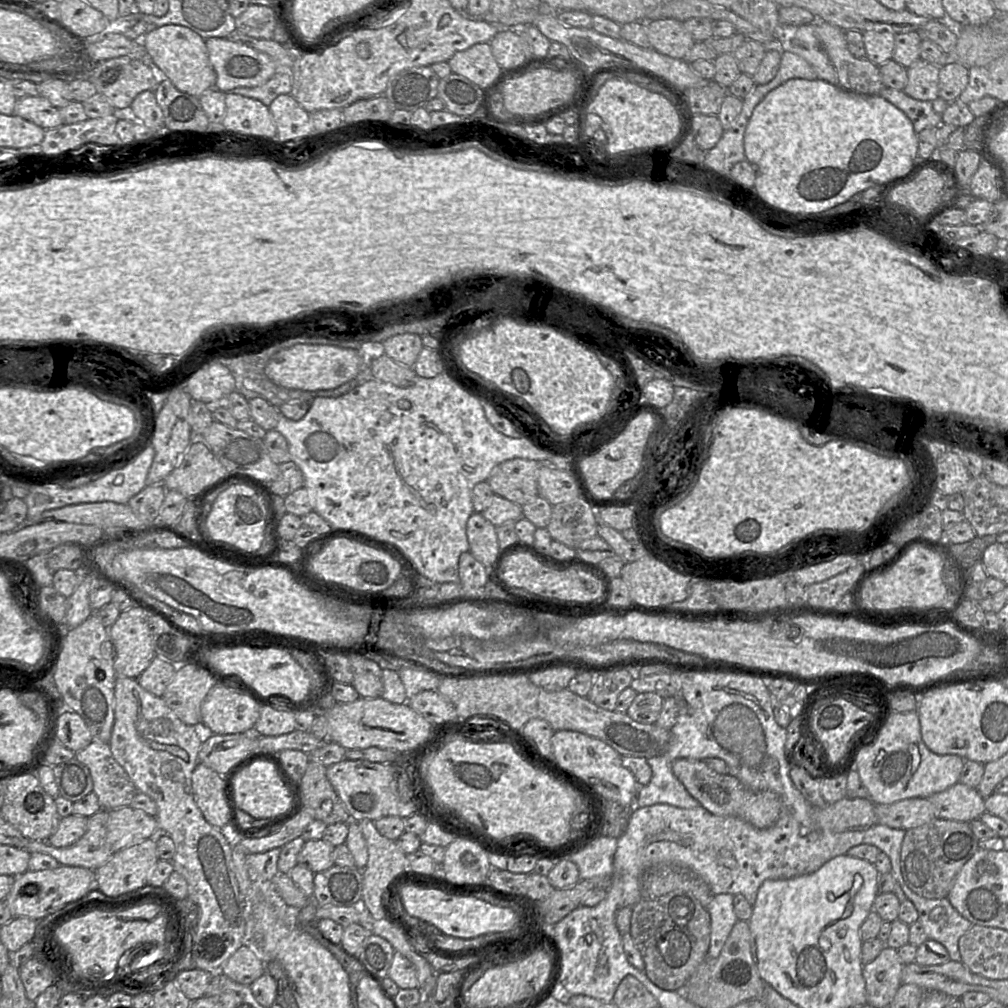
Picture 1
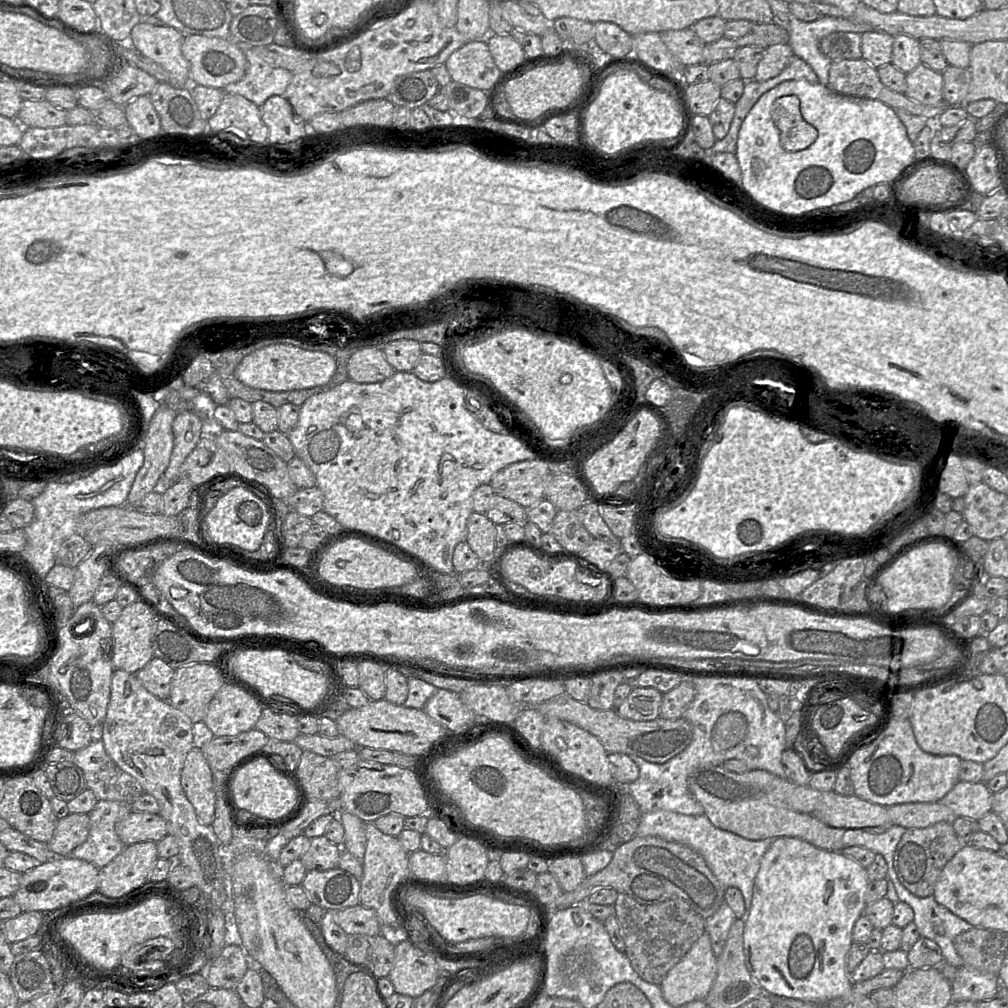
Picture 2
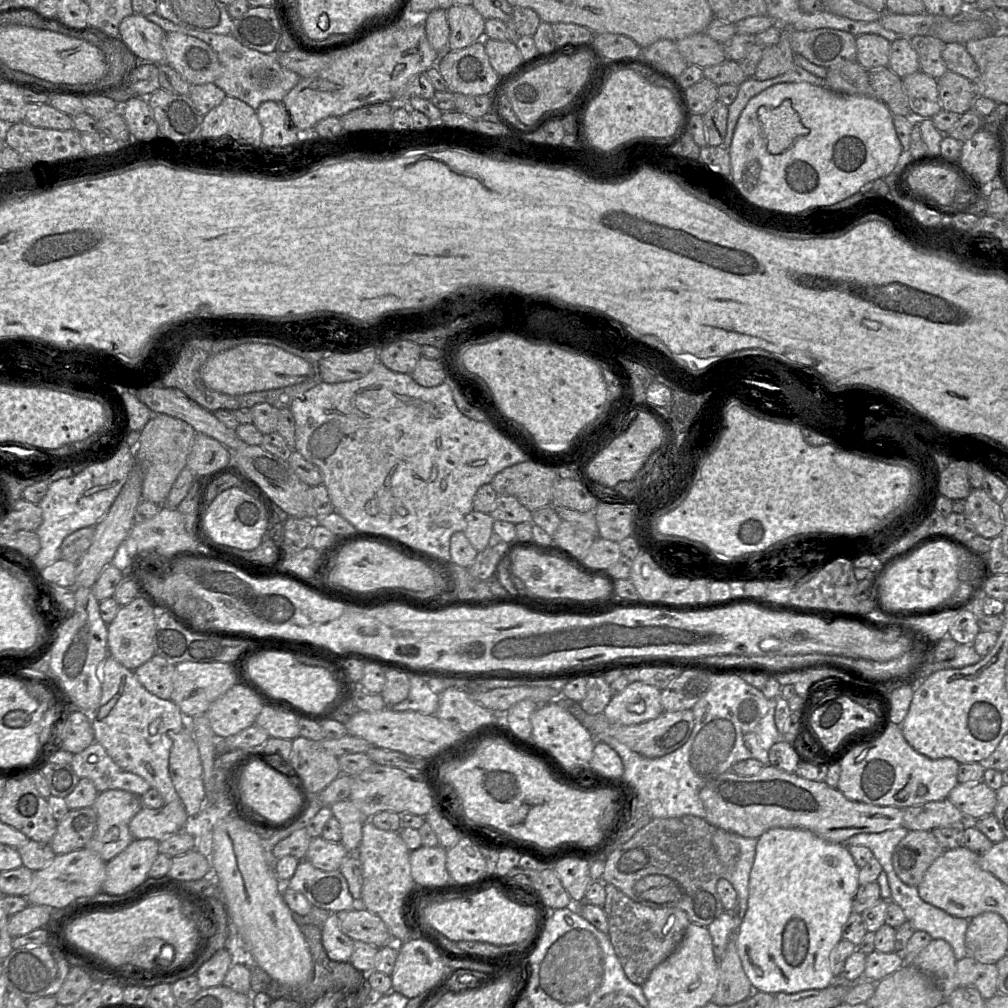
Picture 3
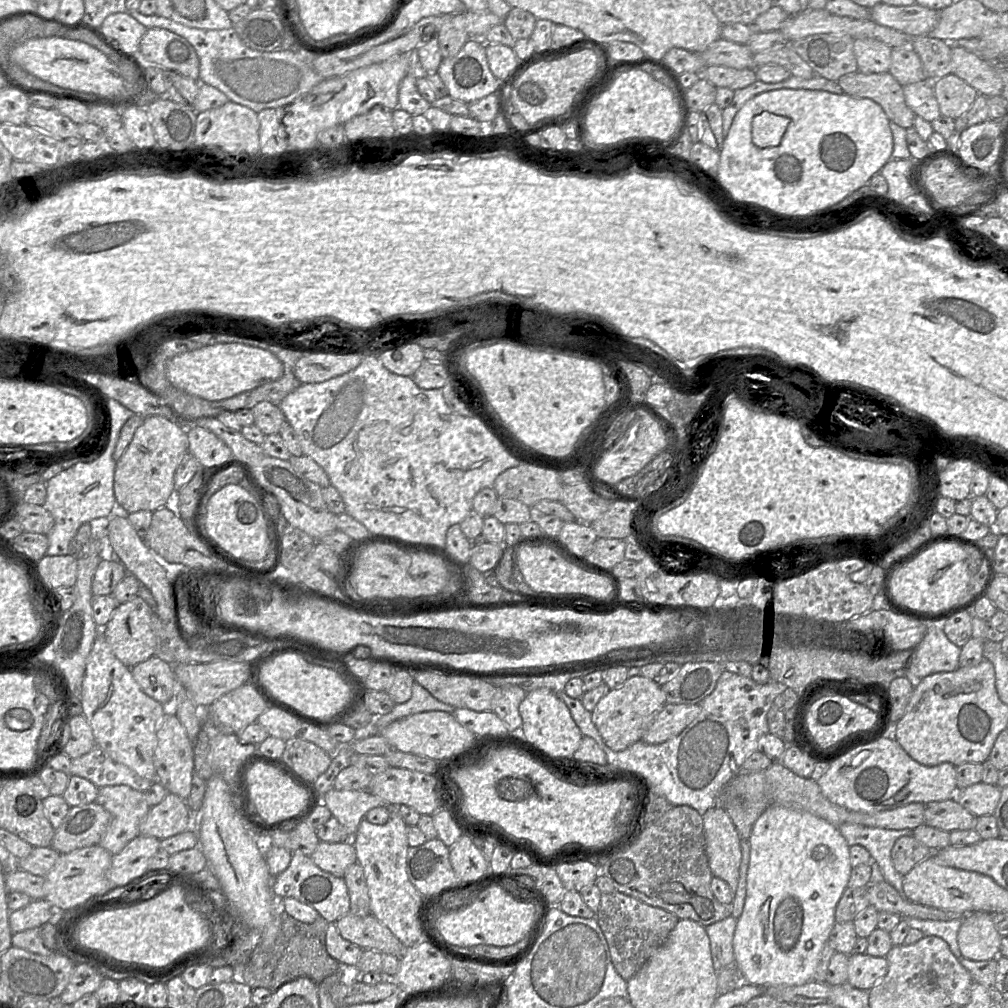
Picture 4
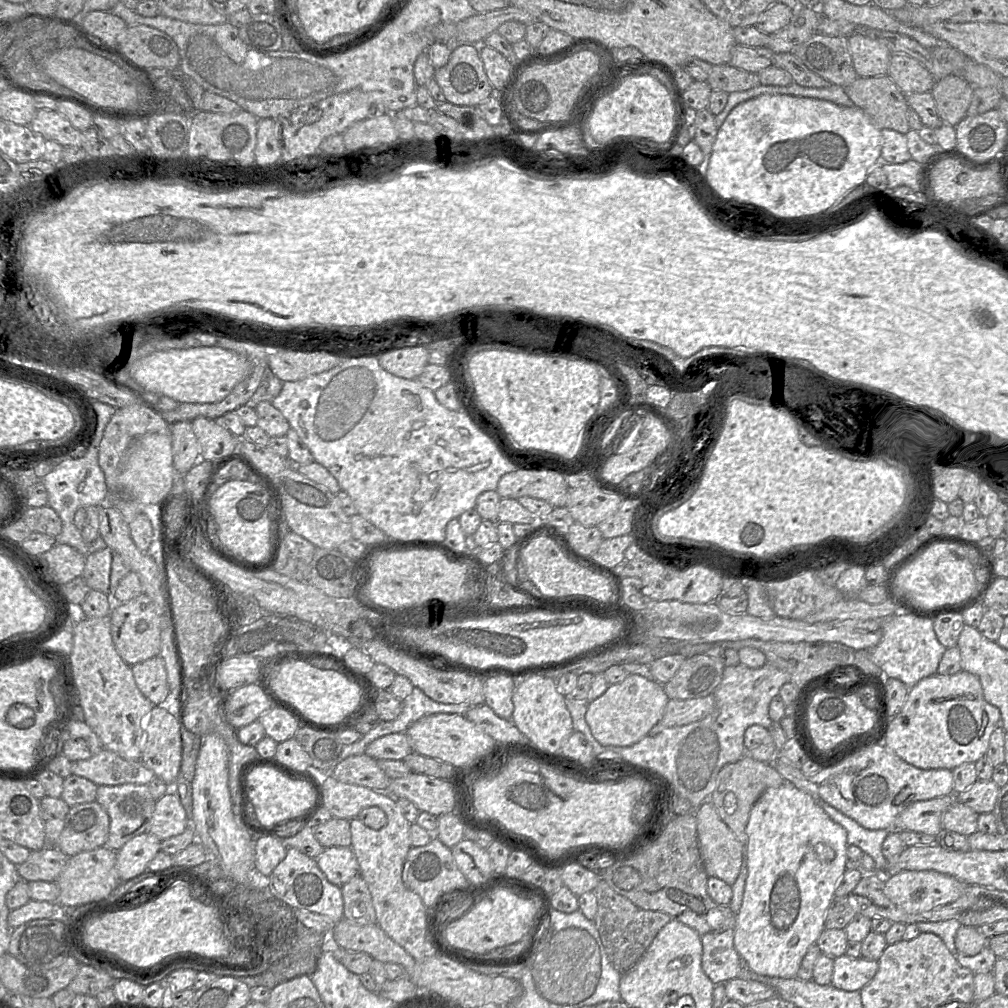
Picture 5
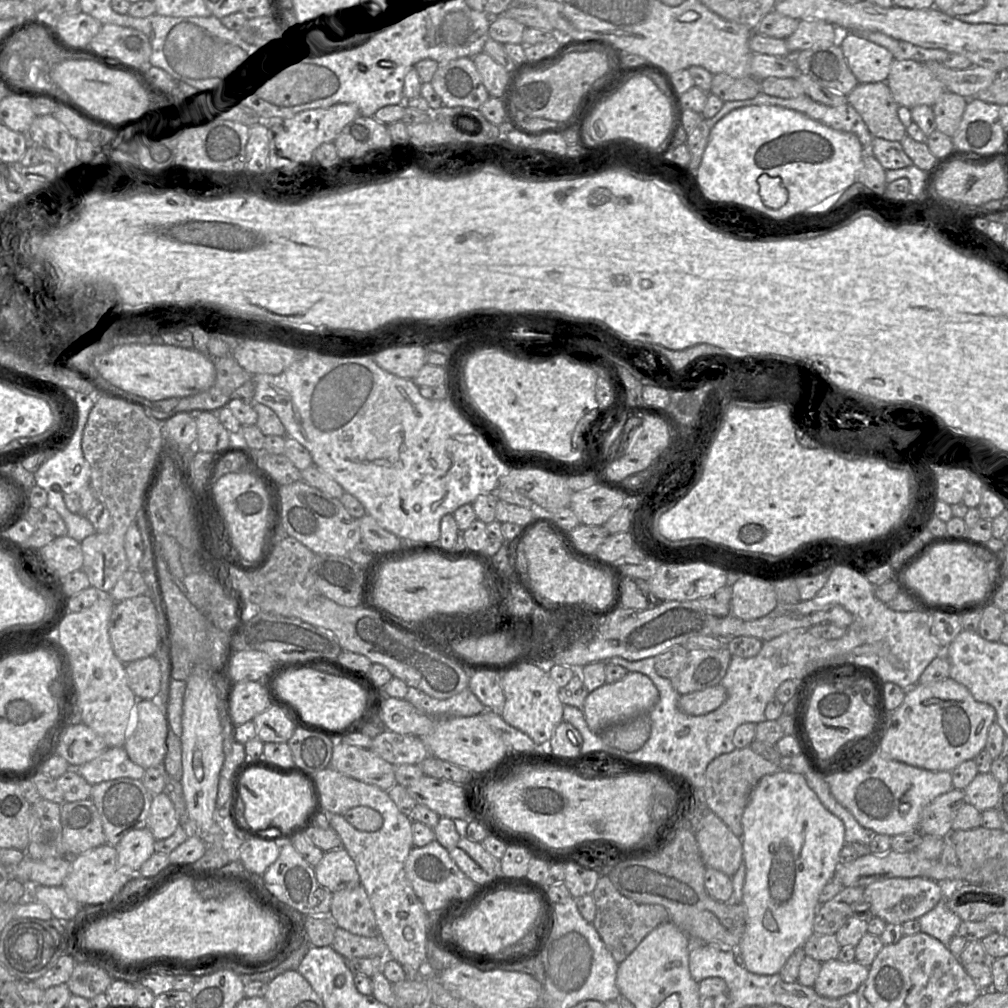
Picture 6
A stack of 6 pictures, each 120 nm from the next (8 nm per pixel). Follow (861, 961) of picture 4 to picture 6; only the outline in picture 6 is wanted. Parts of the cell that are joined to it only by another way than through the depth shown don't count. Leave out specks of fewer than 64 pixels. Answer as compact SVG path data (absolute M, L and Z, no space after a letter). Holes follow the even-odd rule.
M832 959L822 963L819 975L812 986L816 993L827 998L839 998L857 992L869 974L869 967L857 961L844 963Z

